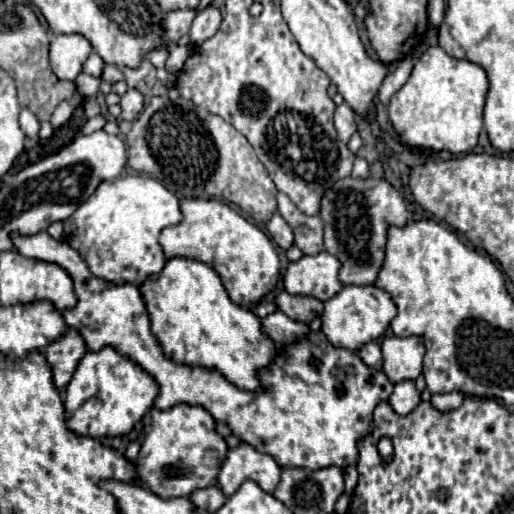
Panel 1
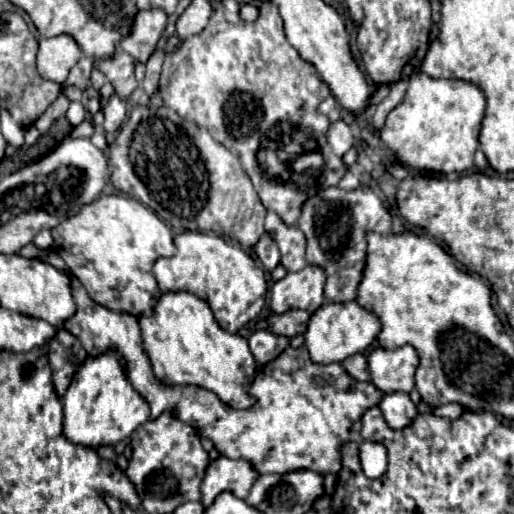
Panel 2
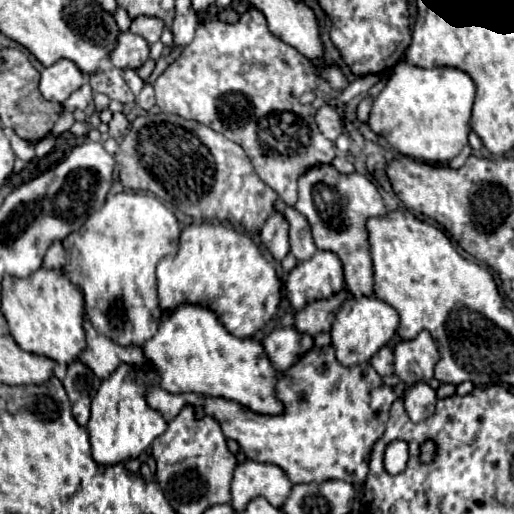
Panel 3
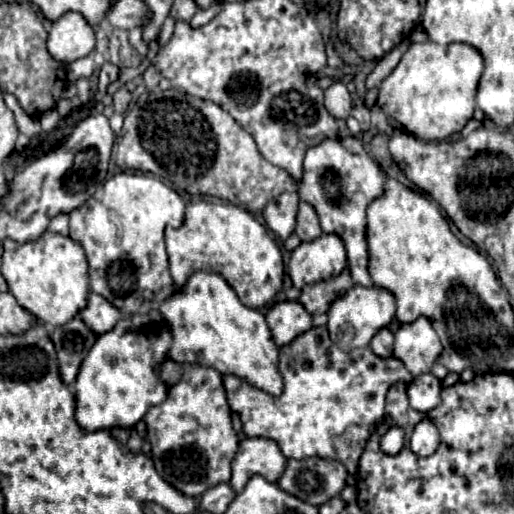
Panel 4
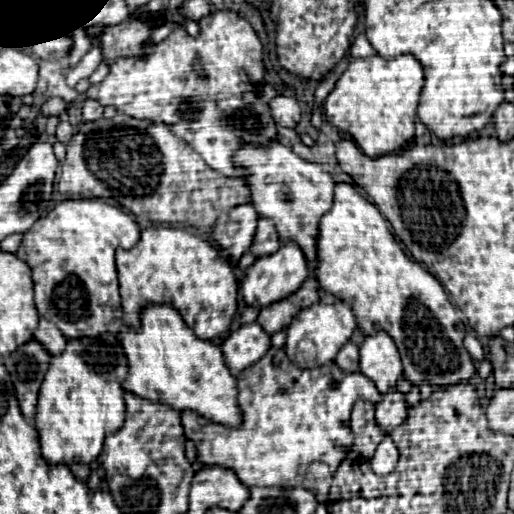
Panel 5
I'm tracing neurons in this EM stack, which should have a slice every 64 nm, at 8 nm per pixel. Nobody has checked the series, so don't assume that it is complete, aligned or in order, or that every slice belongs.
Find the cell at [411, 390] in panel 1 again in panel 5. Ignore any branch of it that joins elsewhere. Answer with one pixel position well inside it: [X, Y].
[393, 410]

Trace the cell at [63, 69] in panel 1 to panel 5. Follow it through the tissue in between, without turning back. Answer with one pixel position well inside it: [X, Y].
[15, 73]

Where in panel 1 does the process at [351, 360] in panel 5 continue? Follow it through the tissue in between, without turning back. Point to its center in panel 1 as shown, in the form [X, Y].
[373, 354]

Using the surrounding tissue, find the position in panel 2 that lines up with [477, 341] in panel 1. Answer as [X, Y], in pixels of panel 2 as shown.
[467, 357]

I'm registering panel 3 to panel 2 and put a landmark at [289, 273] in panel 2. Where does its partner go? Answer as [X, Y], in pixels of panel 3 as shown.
[300, 262]

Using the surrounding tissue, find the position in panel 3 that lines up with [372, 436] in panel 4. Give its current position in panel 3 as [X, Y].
[380, 454]

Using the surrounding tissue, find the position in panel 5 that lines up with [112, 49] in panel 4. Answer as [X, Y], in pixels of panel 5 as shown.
[51, 84]

